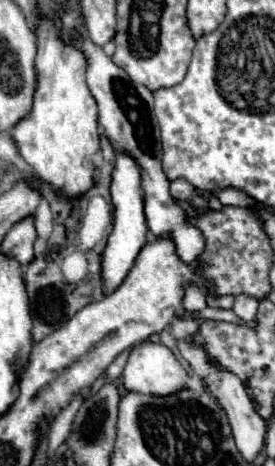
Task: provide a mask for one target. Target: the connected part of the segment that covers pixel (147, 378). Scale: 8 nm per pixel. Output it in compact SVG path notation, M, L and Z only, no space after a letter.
M144 342L138 344L126 362L126 368L122 372L122 386L128 392L138 392L138 394L150 394L150 396L170 396L180 390L184 390L188 384L188 372L184 366L174 358L174 354L162 346L162 344L152 344Z

